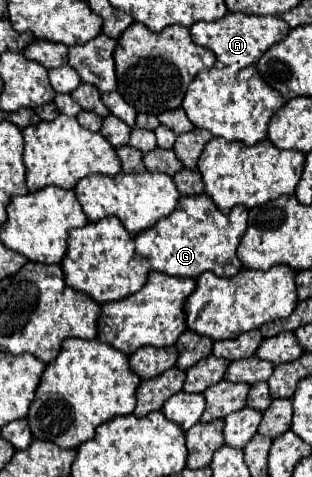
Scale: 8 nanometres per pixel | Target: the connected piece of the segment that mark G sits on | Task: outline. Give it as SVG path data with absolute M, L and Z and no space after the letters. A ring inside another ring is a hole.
M203 193L203 195L181 197L177 201L177 207L167 217L161 217L147 231L137 233L135 243L137 243L137 253L143 259L147 259L147 263L151 265L153 271L161 271L171 277L189 277L189 279L197 279L201 273L211 271L217 277L229 279L229 277L237 275L241 269L241 261L237 259L237 245L239 245L245 229L247 229L247 209L245 207L233 207L229 215L223 215L215 207L215 203Z

